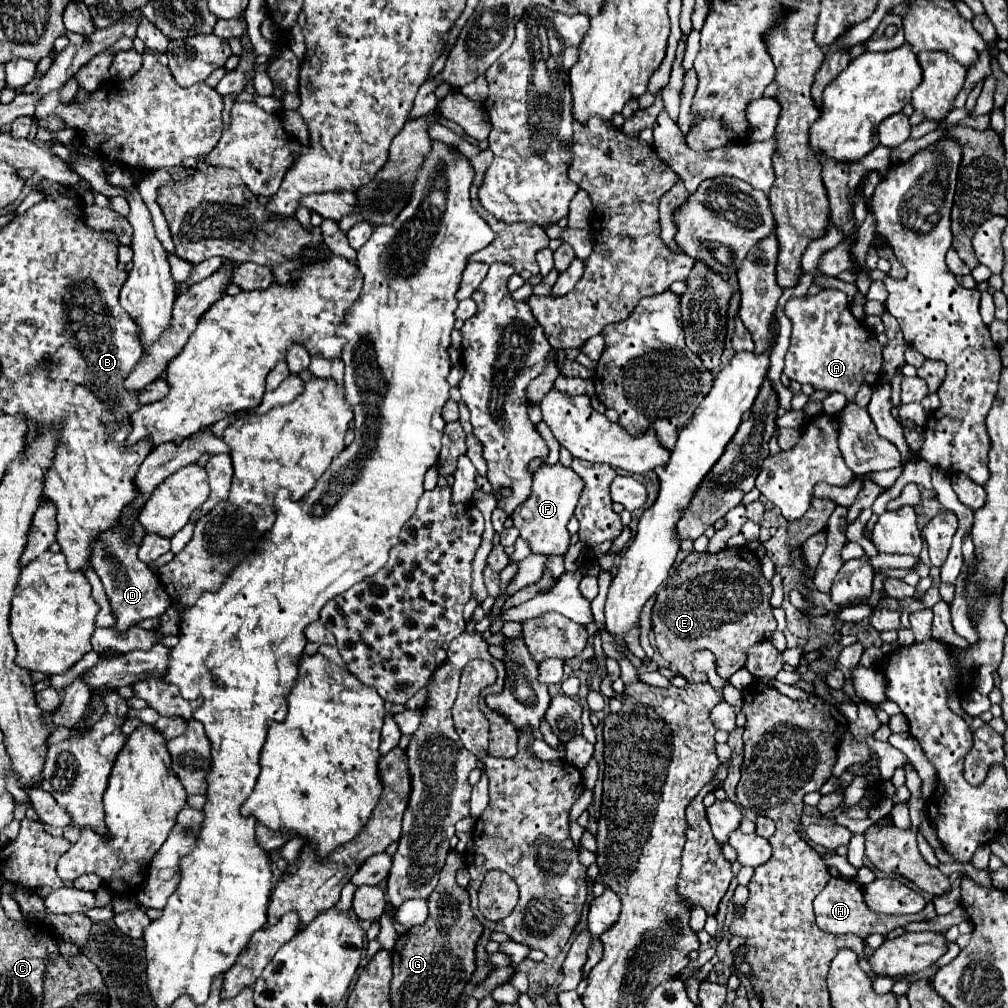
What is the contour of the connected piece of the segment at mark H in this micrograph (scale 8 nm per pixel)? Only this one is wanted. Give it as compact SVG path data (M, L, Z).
M835 876L829 880L829 886L815 898L815 916L817 916L817 926L823 930L823 932L829 932L829 934L855 934L859 938L867 938L869 934L881 934L881 936L887 936L891 930L895 930L897 926L903 926L907 922L919 922L919 920L933 920L937 918L937 912L935 912L935 904L933 902L927 902L927 906L917 914L917 916L887 916L887 914L879 914L879 912L873 912L865 902L863 902L863 888L861 884L853 882L853 880L847 880L847 878L841 878L841 876Z

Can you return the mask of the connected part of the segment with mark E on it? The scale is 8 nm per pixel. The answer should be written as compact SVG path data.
M749 546L725 548L717 554L691 552L657 590L653 606L657 650L689 682L707 680L707 674L695 672L693 654L697 650L711 650L717 658L719 676L731 678L745 666L747 650L757 642L769 640L777 630L769 598L771 584L763 578L761 562Z

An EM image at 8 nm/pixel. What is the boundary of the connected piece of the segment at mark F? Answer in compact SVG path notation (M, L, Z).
M543 462L543 466L539 466L539 470L535 470L533 474L531 496L527 498L527 502L523 502L523 506L515 508L515 514L511 514L515 526L519 528L521 536L529 540L533 552L549 556L545 568L549 568L555 578L563 574L563 554L567 552L571 538L567 532L567 522L575 512L581 492L583 492L583 478L579 478L575 470L565 468L561 462L553 466Z

